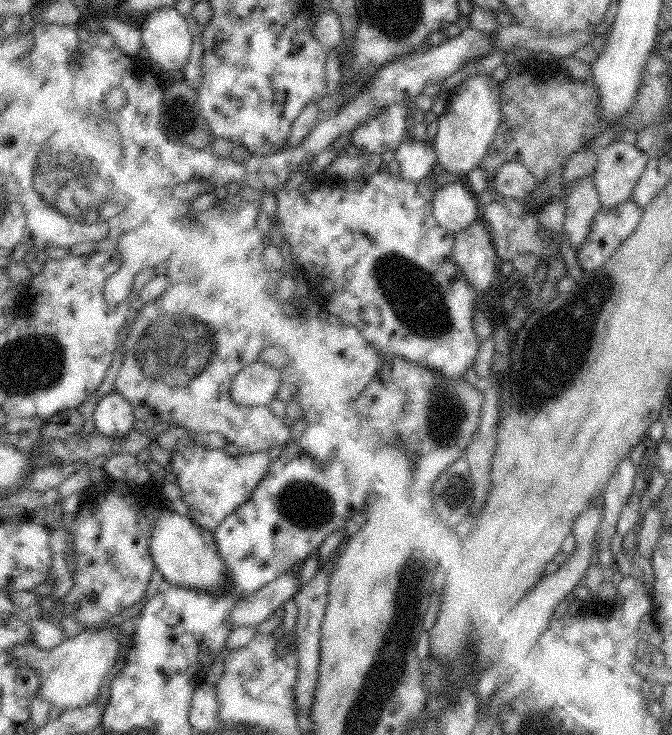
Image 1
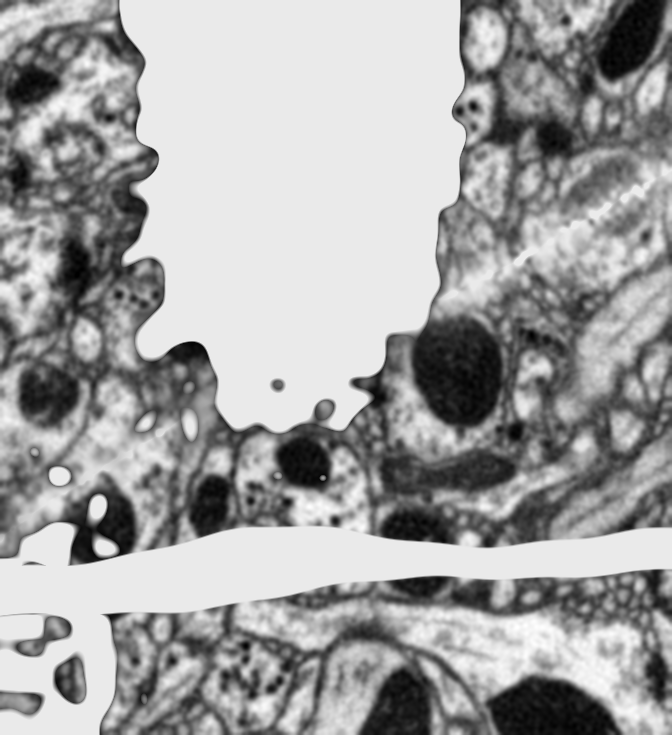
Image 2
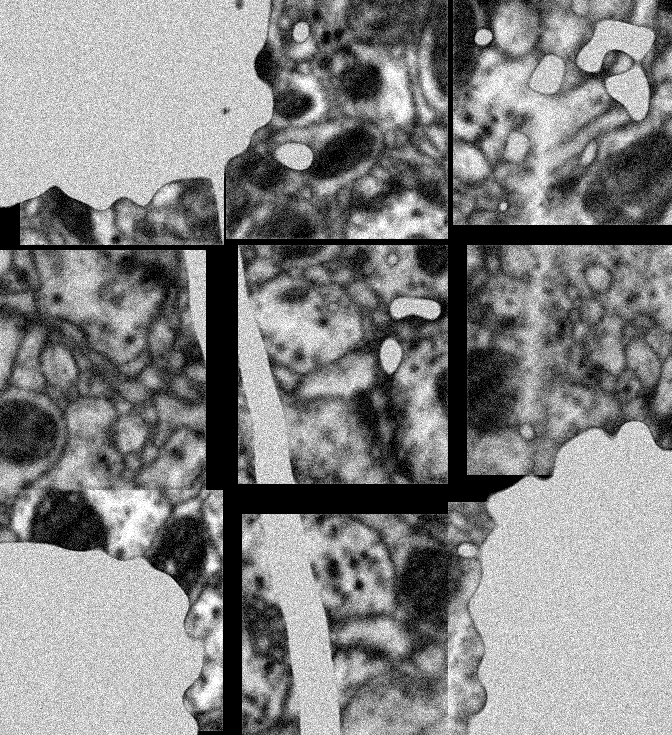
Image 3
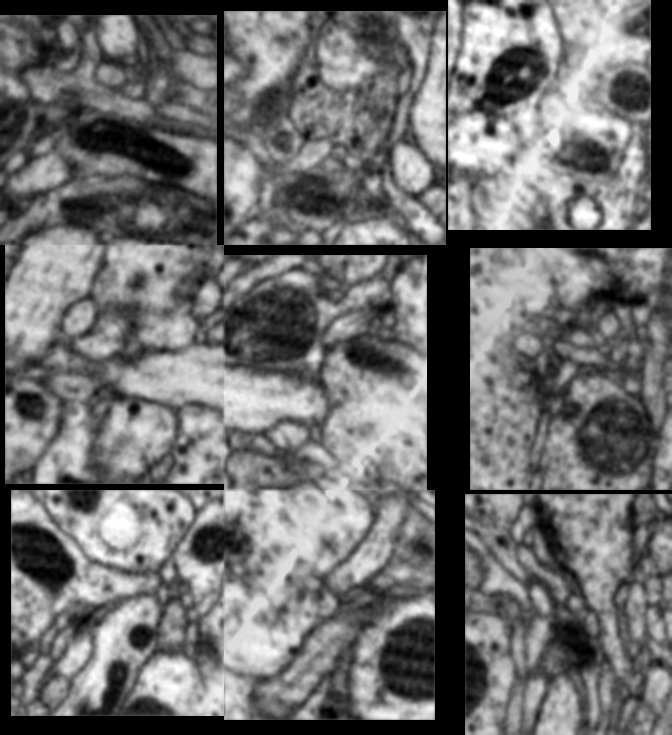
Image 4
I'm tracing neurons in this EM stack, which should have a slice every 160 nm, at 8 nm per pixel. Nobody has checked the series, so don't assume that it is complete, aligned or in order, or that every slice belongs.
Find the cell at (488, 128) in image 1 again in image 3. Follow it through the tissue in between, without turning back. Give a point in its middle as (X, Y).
(515, 24)

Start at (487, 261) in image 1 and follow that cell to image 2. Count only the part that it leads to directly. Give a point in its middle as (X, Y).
(485, 186)

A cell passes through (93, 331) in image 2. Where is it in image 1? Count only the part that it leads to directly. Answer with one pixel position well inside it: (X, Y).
(115, 417)

